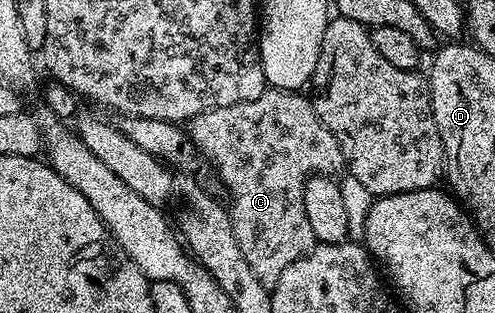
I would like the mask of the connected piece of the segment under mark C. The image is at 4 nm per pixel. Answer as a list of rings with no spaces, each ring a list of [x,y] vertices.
[[[268,88],[261,96],[257,96],[257,100],[245,100],[225,108],[212,108],[204,114],[196,115],[189,122],[190,145],[195,150],[199,149],[219,169],[219,178],[231,197],[229,213],[233,236],[237,236],[237,244],[245,260],[249,260],[253,276],[257,276],[257,280],[261,280],[261,284],[268,288],[277,284],[281,272],[293,264],[293,260],[305,256],[317,245],[313,228],[309,228],[309,219],[305,216],[303,183],[308,176],[335,172],[331,170],[344,165],[343,153],[333,132],[321,124],[314,101],[305,95],[306,93],[293,90]]]

